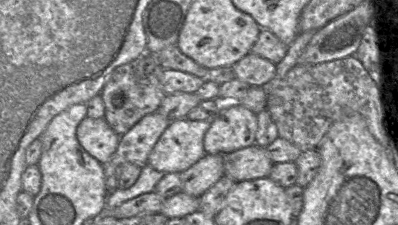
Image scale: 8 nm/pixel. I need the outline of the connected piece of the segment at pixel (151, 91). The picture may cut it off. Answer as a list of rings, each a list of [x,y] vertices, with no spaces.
[[[146,52],[112,73],[100,94],[105,105],[104,118],[118,135],[124,135],[144,116],[158,110],[166,96],[160,83],[162,71],[156,56]]]

